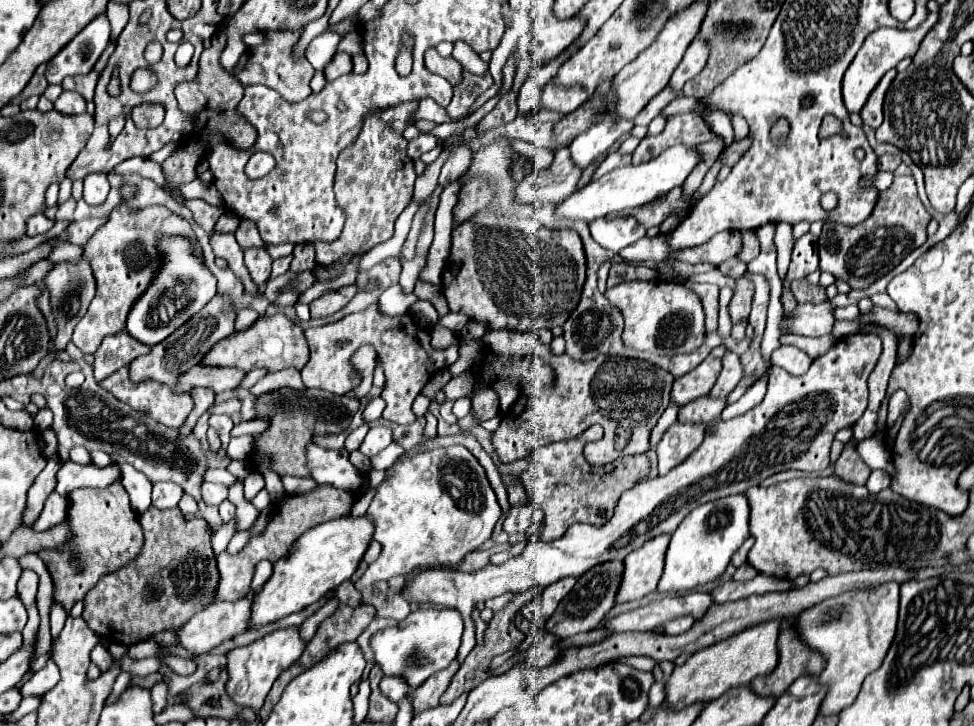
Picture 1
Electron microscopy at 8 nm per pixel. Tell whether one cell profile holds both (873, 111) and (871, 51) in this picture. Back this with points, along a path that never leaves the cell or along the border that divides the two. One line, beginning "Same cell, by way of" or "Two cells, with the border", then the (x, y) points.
Two cells, with the border (860, 114), (861, 109), (865, 106), (879, 81), (891, 69), (895, 68)

